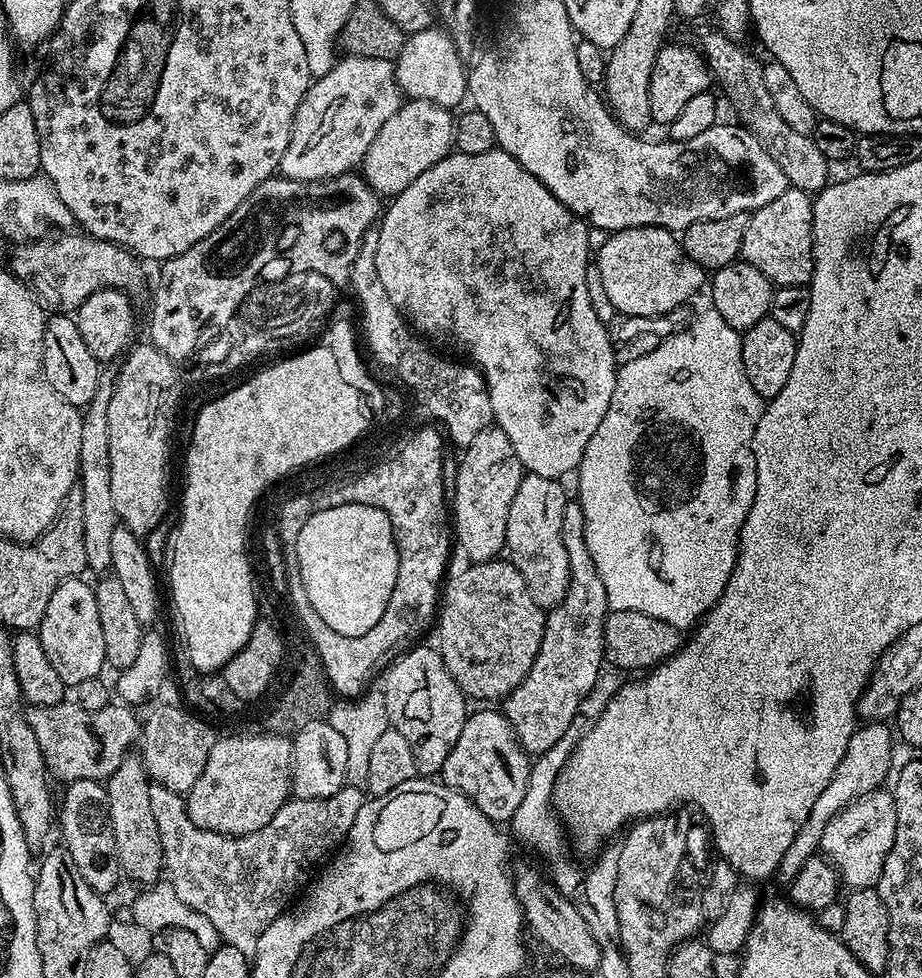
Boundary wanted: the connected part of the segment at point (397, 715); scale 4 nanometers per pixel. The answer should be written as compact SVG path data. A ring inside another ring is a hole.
M413 646L407 649L383 670L382 681L384 680L384 685L382 685L382 691L390 728L398 731L402 738L409 743L417 773L421 777L432 778L439 773L440 767L446 762L446 754L450 754L454 742L458 742L458 734L462 734L462 726L468 721L470 707L468 708L469 701L464 693L460 691L454 678L446 670L439 651L435 647L420 647Z

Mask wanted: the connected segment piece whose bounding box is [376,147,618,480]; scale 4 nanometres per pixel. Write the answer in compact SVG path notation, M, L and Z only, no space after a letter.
M499 147L492 148L486 154L453 151L442 158L442 162L430 166L430 170L418 174L418 178L414 178L406 190L391 197L389 204L392 205L383 209L378 220L376 265L378 278L382 278L386 294L390 294L390 302L394 302L399 312L403 312L404 319L417 333L461 344L472 355L471 363L484 373L495 427L503 430L506 438L510 438L510 446L514 446L514 454L518 454L518 462L522 462L525 473L551 480L560 480L567 472L575 473L584 457L584 447L590 438L594 438L594 430L598 430L598 422L602 422L602 414L606 414L606 406L610 406L618 371L609 325L603 324L598 314L594 314L594 306L590 306L590 294L586 290L586 270L590 263L589 225L569 208L562 206L562 202L558 202L558 198L554 198L554 194L550 194L550 190L546 190L546 186L542 186L534 174L530 174L513 156L501 152Z

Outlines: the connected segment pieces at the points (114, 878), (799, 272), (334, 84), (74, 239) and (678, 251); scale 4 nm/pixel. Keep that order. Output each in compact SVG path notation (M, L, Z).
M73 780L67 785L64 801L58 804L58 832L64 835L63 847L74 858L82 878L101 894L109 894L122 880L114 830L110 820L108 790L98 780Z
M789 187L774 202L756 209L748 218L746 234L742 234L740 256L747 264L758 266L773 285L811 285L814 274L814 250L812 249L813 197L800 188Z
M344 56L337 59L332 69L324 76L318 76L309 84L290 130L286 152L282 154L279 175L291 180L329 180L335 176L351 173L361 163L370 142L378 130L399 110L402 93L396 84L396 69L393 61L382 58Z
M60 230L55 233L57 236L48 234L43 238L33 239L31 242L17 243L20 245L17 246L16 253L12 256L10 271L19 280L23 280L49 309L60 314L72 314L78 306L82 306L82 302L86 302L86 298L90 298L90 294L98 290L118 288L121 292L132 294L135 293L135 288L143 286L144 272L140 269L142 264L135 252L125 248L123 244L97 240L95 236L89 236L80 230L72 231Z
M630 227L611 233L605 240L596 263L601 271L602 286L619 315L663 317L683 307L703 284L705 287L706 270L690 259L669 228Z

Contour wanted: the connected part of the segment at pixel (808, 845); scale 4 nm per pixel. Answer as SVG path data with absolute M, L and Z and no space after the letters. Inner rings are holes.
M868 722L863 726L857 727L846 746L846 754L842 754L842 762L838 762L838 766L834 770L834 778L830 778L830 782L826 782L826 790L822 790L822 794L818 794L818 802L814 802L814 810L810 810L802 830L798 830L794 842L790 842L790 850L786 850L778 869L779 879L784 879L784 882L793 880L804 869L811 856L817 855L820 839L828 823L843 808L849 808L854 801L868 796L883 785L880 783L887 778L888 772L891 773L893 771L893 747L894 732L887 723Z

